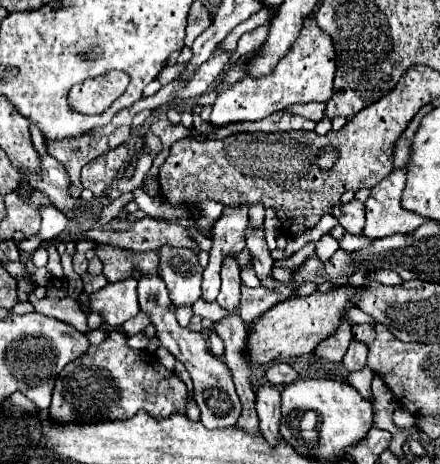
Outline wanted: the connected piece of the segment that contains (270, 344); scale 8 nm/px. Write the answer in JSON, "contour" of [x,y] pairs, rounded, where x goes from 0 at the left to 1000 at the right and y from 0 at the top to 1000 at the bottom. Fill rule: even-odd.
{"contour":[[[761,616],[743,634],[707,634],[698,642],[657,642],[620,664],[611,664],[593,685],[566,698],[566,763],[575,763],[580,784],[607,784],[620,776],[648,776],[666,767],[707,763],[725,737],[752,724],[780,672],[793,659],[793,642],[811,629],[798,616]]]}

